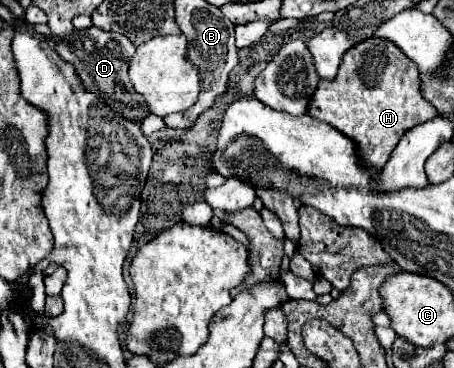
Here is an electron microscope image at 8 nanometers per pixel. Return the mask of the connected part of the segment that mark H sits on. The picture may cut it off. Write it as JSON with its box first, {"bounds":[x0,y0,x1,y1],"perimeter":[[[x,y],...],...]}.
{"bounds":[308,37,438,169],"perimeter":[[[380,37],[356,43],[342,55],[336,77],[320,79],[308,113],[318,121],[334,125],[340,133],[356,141],[362,161],[376,169],[382,169],[382,165],[388,163],[400,137],[408,129],[438,115],[436,107],[432,107],[430,101],[424,101],[416,63],[412,63],[398,45]]]}

